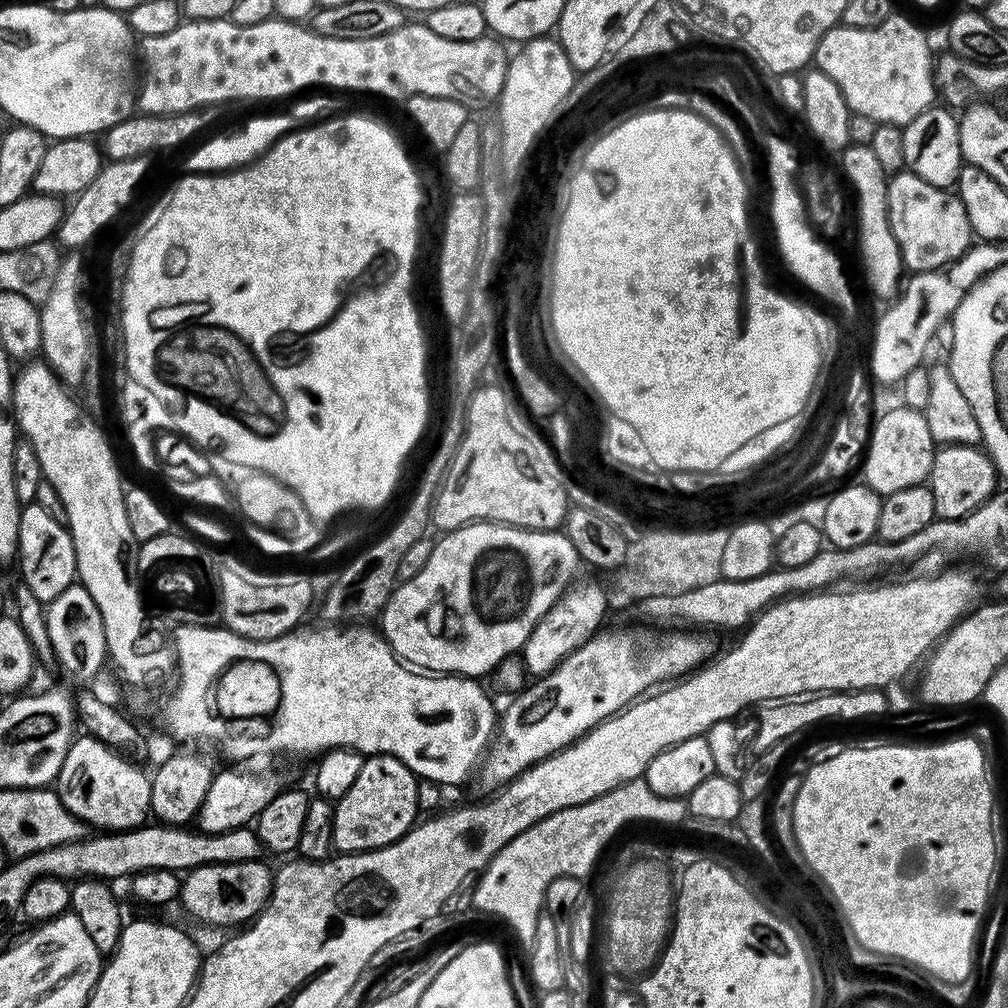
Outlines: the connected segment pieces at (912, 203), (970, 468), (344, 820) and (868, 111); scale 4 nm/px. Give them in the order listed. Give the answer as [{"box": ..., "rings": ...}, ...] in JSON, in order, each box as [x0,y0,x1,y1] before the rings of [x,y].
[{"box":[888,170,974,273],"rings":[[[911,170],[895,173],[888,182],[888,221],[894,238],[900,247],[900,256],[904,259],[905,269],[909,273],[939,272],[949,264],[965,256],[974,243],[970,218],[966,218],[966,206],[962,206],[955,191],[930,186],[926,178],[918,178]]]},{"box":[928,445,998,520],"rings":[[[943,445],[936,451],[928,487],[934,494],[935,517],[939,520],[959,520],[972,512],[997,491],[998,473],[985,451],[973,445]]]},{"box":[332,756,418,853],"rings":[[[368,756],[364,761],[354,786],[346,790],[342,799],[335,801],[334,822],[332,823],[332,847],[337,853],[372,852],[401,840],[418,820],[418,778],[405,764],[393,756]]]},{"box":[814,14,938,126],"rings":[[[899,14],[889,16],[888,20],[877,28],[832,28],[820,39],[814,64],[826,74],[830,74],[834,82],[838,82],[838,90],[842,90],[849,108],[857,117],[871,120],[877,125],[903,126],[914,122],[918,114],[933,107],[938,96],[932,48],[928,45],[923,30]]]}]

